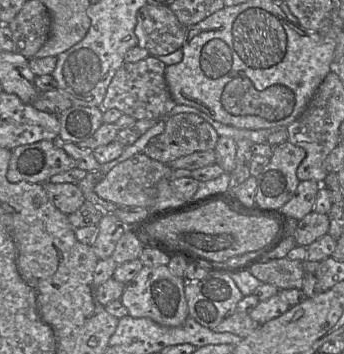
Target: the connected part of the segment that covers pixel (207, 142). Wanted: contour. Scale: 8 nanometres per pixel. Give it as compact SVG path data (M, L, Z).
M179 113L166 119L164 131L152 138L143 153L164 164L195 152L215 150L219 135L193 113Z

